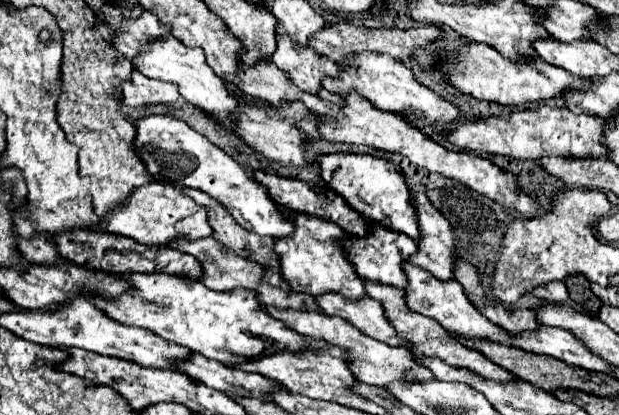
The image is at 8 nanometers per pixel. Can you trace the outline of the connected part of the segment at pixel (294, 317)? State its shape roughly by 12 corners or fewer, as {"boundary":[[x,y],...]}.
{"boundary":[[278,311],[300,335],[348,349],[362,383],[424,383],[432,371],[408,347],[362,335],[340,317]]}

